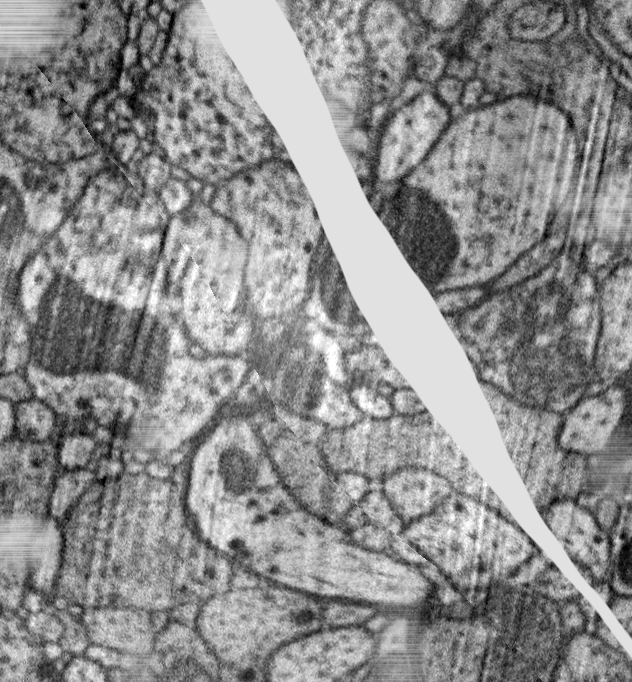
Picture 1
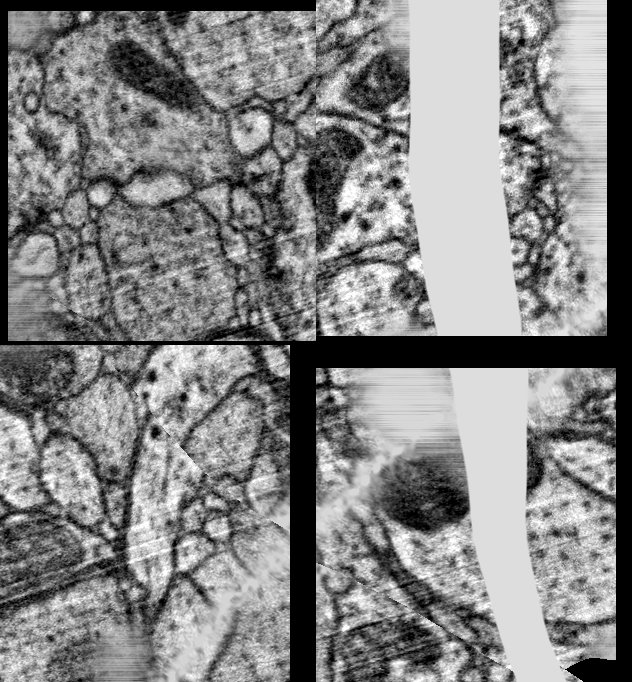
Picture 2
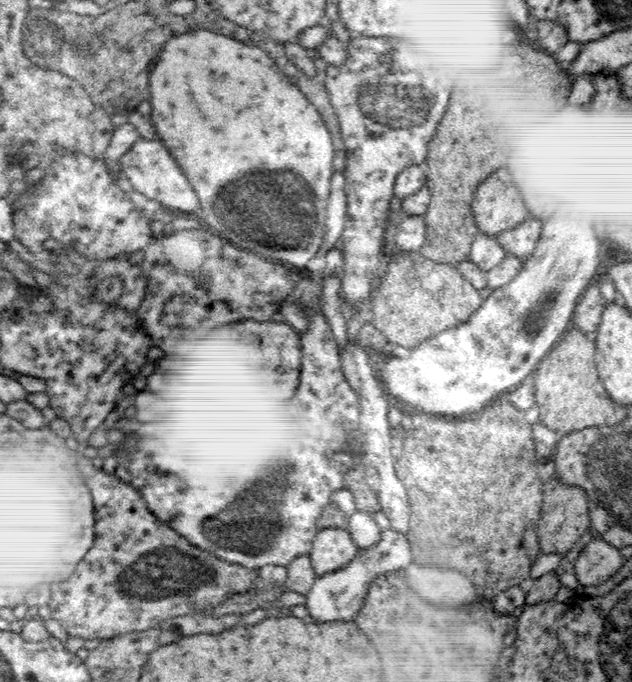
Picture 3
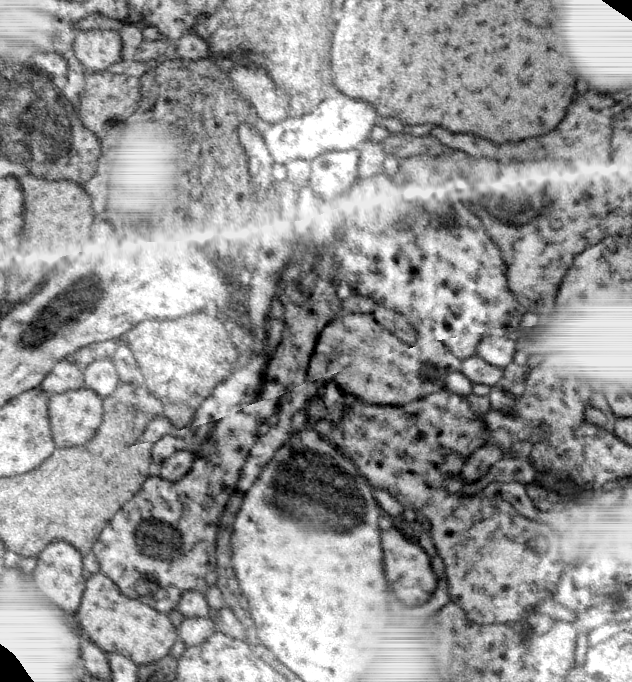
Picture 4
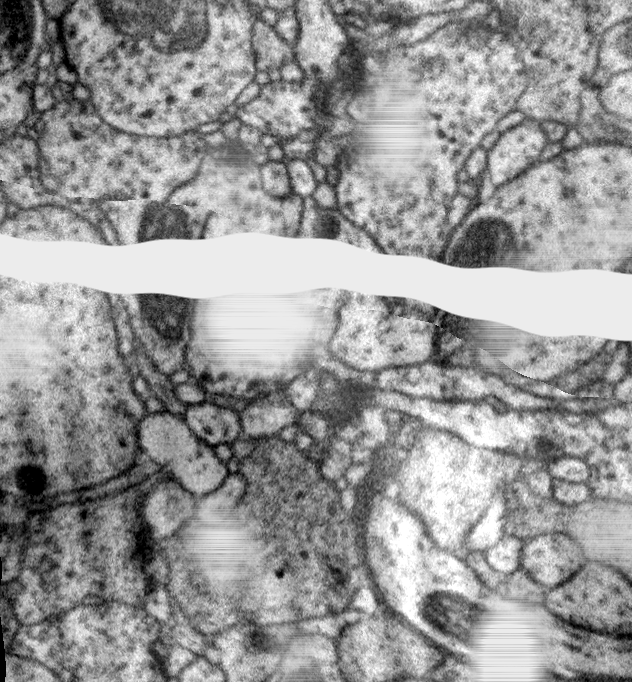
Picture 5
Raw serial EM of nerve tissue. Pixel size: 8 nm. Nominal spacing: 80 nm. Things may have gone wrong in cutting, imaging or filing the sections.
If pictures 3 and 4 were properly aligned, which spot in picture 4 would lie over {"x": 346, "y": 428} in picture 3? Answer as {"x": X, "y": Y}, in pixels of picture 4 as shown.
{"x": 296, "y": 265}

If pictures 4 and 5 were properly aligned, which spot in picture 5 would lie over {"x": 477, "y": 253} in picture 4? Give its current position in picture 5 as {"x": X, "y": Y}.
{"x": 225, "y": 225}

